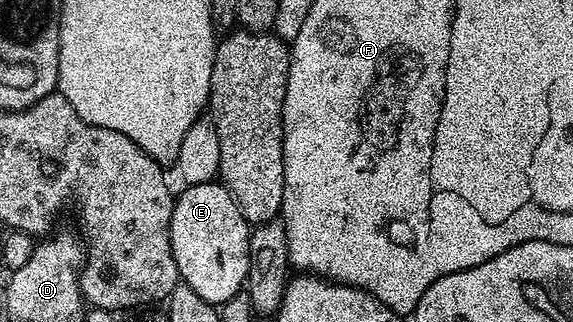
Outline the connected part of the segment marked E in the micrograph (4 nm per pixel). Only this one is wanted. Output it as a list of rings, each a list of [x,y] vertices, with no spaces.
[[[208,181],[207,183],[199,183],[198,185],[185,185],[182,190],[181,194],[179,192],[176,194],[173,203],[173,214],[171,215],[171,227],[169,228],[171,231],[171,247],[173,248],[173,254],[175,255],[175,263],[177,264],[177,272],[180,280],[184,282],[184,284],[192,287],[200,297],[207,299],[208,301],[220,303],[227,299],[231,299],[231,295],[242,292],[245,276],[249,270],[249,235],[251,226],[248,221],[243,219],[239,207],[235,203],[235,199],[227,195],[227,190],[224,185]]]

